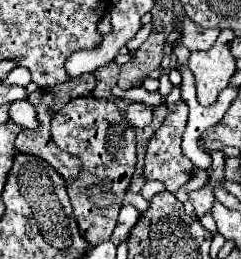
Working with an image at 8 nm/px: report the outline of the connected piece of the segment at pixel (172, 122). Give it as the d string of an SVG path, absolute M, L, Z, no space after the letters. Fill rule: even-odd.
M179 101L177 109L161 123L161 127L153 133L153 137L147 143L147 153L145 153L145 167L143 167L143 179L145 181L161 181L167 191L177 193L185 183L189 183L191 173L193 173L193 163L185 157L181 151L181 137L185 131L187 123L187 103Z

